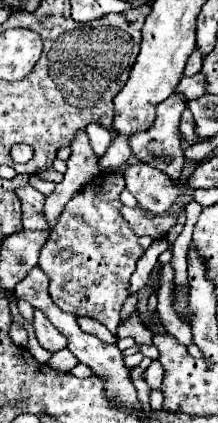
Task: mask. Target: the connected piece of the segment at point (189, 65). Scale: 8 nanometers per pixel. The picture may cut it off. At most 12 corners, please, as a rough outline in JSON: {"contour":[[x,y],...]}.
{"contour":[[198,48],[186,62],[184,76],[200,72],[202,54]]}

